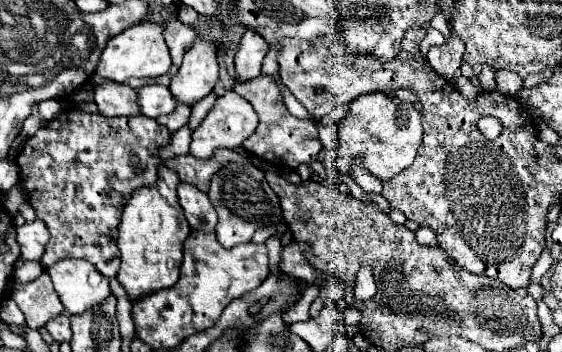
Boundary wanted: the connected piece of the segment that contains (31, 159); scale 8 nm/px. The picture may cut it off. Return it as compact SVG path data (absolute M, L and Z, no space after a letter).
M77 107L47 121L27 139L17 157L17 165L31 207L47 223L51 233L41 259L43 267L59 259L85 259L101 275L117 277L117 227L121 223L121 211L133 189L157 179L157 165L161 161L155 153L167 139L169 131L145 115L105 117Z

